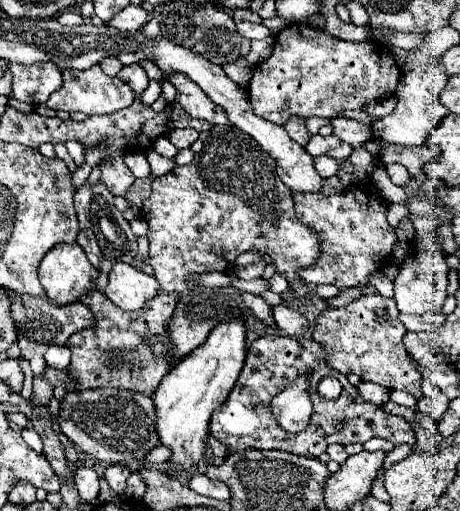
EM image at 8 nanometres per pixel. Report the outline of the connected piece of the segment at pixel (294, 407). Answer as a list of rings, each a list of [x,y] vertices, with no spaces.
[[[299,376],[283,392],[279,392],[271,404],[275,420],[287,432],[301,432],[303,428],[307,428],[307,420],[313,409],[308,381],[308,376]]]

